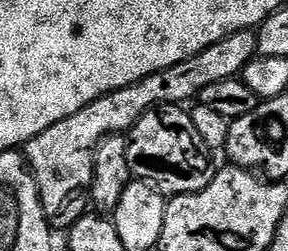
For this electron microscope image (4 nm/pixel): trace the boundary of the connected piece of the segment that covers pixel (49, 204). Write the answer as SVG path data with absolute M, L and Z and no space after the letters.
M253 30L226 35L224 41L208 45L204 53L196 53L196 57L180 61L180 65L152 73L124 89L101 95L92 101L92 105L80 109L80 113L72 113L72 117L56 121L56 125L29 139L24 144L26 166L36 181L40 205L51 228L69 229L81 215L87 214L90 186L94 180L94 154L106 136L129 133L136 121L140 121L140 117L144 117L144 113L153 107L160 107L164 103L186 105L189 99L197 100L198 94L208 85L239 78L243 69L257 55L258 37Z

